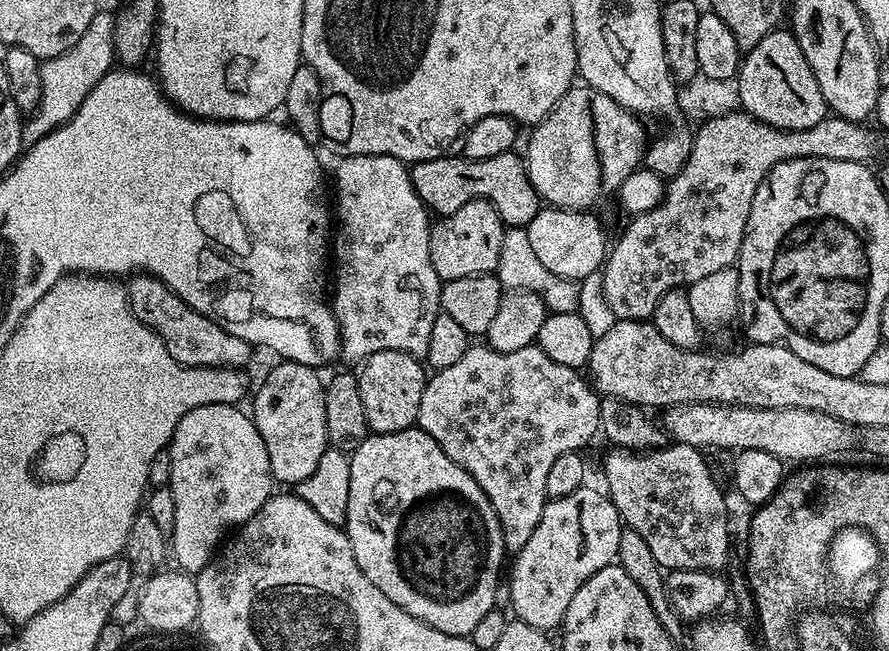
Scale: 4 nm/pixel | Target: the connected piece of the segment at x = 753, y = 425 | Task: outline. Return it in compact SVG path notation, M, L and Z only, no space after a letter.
M675 404L663 409L662 427L677 444L731 450L766 450L774 458L804 466L848 452L856 444L857 429L830 414L801 408L747 408L741 404Z

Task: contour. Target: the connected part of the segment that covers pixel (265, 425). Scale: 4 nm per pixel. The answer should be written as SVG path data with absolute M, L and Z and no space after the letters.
M292 360L277 363L277 368L268 372L260 389L251 397L250 415L256 424L262 442L266 442L266 454L270 458L270 470L277 485L295 486L302 478L318 467L318 458L330 447L326 434L325 381L320 381L320 372Z

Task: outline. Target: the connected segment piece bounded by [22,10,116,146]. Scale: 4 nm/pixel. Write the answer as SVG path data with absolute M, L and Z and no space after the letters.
M98 10L94 14L86 34L82 34L82 38L78 38L78 42L74 42L70 50L41 63L42 98L36 109L24 120L22 138L25 145L31 146L55 128L60 128L65 122L72 120L78 106L86 102L86 94L90 94L90 90L94 90L94 86L98 86L98 82L102 82L104 75L113 67L116 56L112 31L116 18L111 11L104 11Z

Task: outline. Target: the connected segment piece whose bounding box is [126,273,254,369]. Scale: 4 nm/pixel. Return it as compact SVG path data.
M133 275L126 284L128 304L143 325L159 334L170 358L188 368L239 368L251 358L253 345L234 334L224 332L206 314L195 311L181 296L171 292L156 276Z

